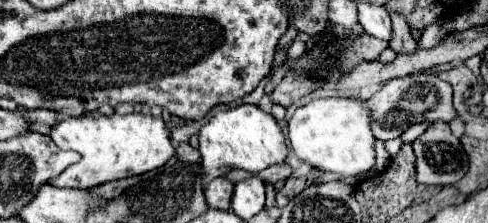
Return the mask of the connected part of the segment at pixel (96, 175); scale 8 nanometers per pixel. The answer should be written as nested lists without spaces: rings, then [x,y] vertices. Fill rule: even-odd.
[[[132,112],[126,116],[78,116],[64,118],[56,126],[52,126],[50,138],[62,150],[80,152],[82,162],[68,166],[57,178],[48,182],[54,188],[88,188],[100,182],[122,180],[128,176],[138,176],[150,172],[154,168],[164,166],[174,156],[174,146],[170,142],[170,132],[166,122],[160,116]]]

